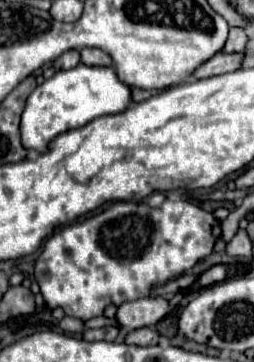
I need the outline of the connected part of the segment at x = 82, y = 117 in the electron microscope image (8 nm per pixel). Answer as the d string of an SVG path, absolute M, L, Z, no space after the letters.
M84 63L68 71L58 71L30 93L20 121L20 135L26 149L46 151L48 143L70 129L84 127L100 115L120 113L130 105L130 87L120 83L112 67L88 67Z

